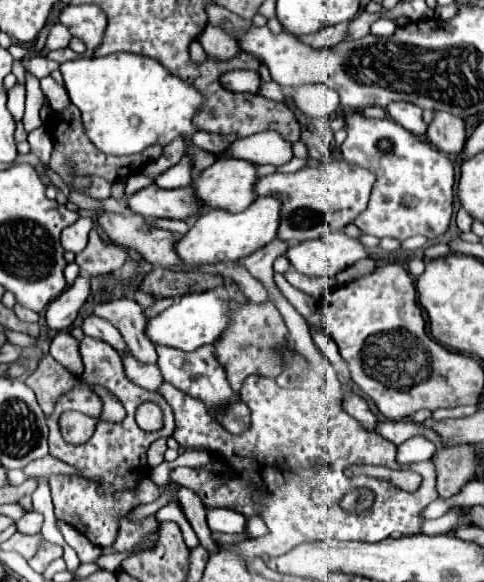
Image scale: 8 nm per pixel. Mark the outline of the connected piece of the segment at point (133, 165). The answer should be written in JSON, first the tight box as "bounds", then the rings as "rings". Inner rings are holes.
{"bounds":[45,103,159,185],"rings":[[[69,103],[65,107],[65,111],[61,113],[53,113],[51,119],[45,123],[51,139],[53,139],[53,155],[51,155],[51,171],[55,171],[65,185],[71,185],[71,179],[75,179],[75,175],[97,175],[103,177],[107,181],[115,181],[119,177],[129,177],[131,173],[135,173],[139,167],[159,159],[159,147],[147,147],[147,151],[141,151],[139,155],[125,155],[125,157],[111,157],[111,155],[103,155],[95,145],[91,145],[91,141],[85,135],[83,123],[81,123],[81,115],[79,109]],[[63,161],[75,161],[77,163],[77,171],[75,175],[71,175],[71,171],[63,171]]]}

